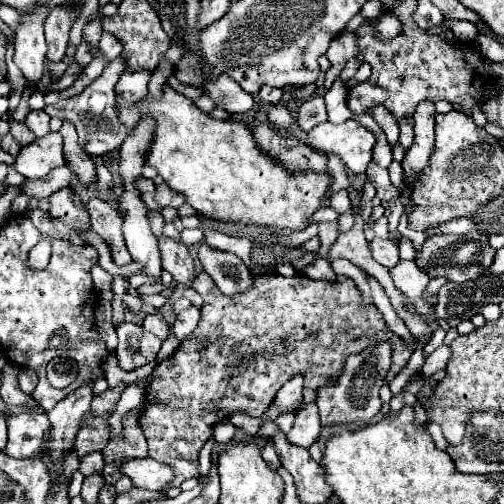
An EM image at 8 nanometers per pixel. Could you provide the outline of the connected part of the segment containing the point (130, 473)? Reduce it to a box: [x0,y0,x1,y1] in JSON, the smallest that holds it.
[120,458,172,490]

